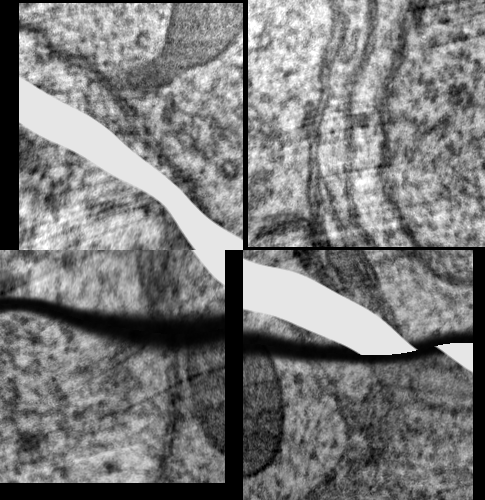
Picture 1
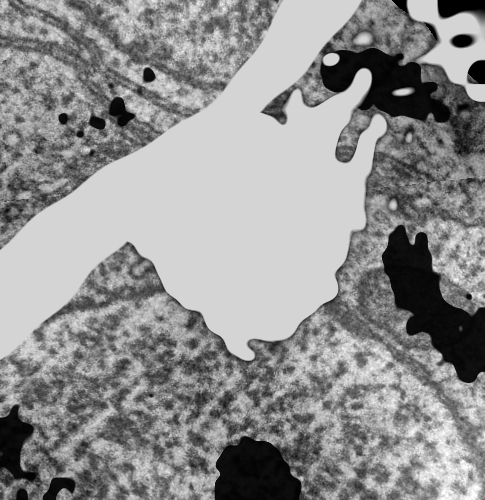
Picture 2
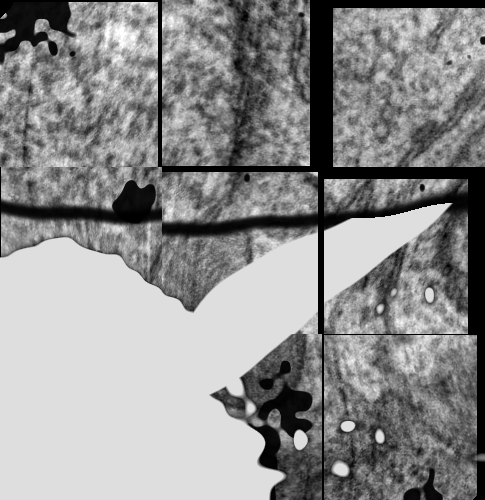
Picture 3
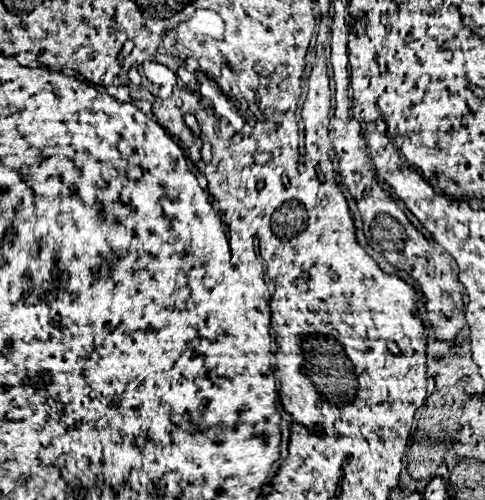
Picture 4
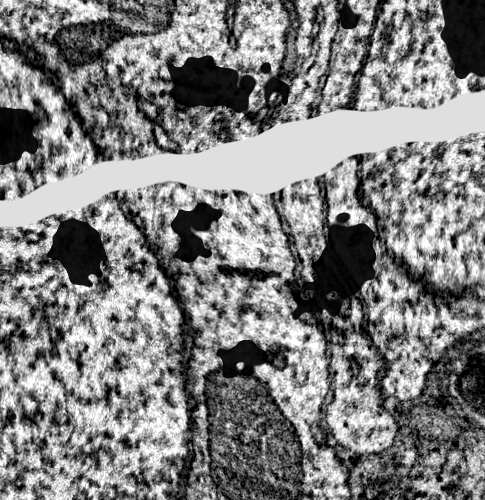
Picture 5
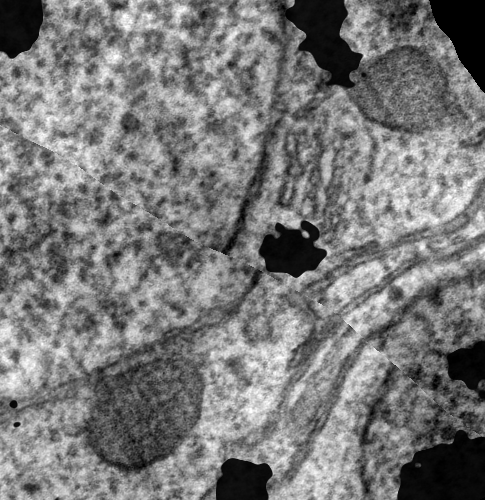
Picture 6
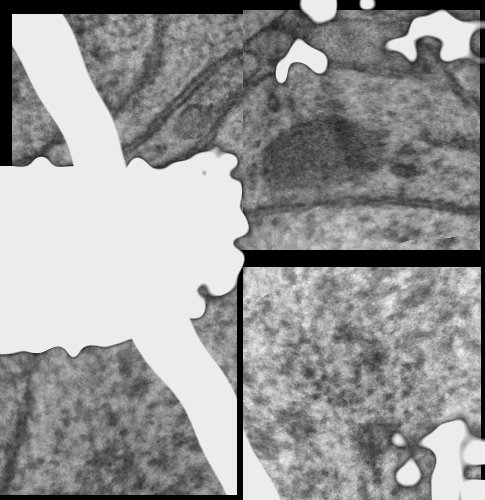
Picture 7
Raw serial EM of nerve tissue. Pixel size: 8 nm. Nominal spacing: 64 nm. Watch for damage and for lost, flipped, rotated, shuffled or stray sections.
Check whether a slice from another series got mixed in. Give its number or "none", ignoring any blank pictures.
none

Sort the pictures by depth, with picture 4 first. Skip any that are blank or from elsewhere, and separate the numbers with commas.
4, 7, 2, 6, 1, 3, 5

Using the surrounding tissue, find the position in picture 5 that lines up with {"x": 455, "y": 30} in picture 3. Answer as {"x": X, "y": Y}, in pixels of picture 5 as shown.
{"x": 244, "y": 18}

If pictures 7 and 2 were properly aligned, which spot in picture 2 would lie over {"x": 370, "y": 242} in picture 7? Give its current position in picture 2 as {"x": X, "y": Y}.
{"x": 385, "y": 392}

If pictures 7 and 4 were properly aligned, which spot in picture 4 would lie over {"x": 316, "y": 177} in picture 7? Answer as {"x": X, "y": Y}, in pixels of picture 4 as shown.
{"x": 299, "y": 365}

